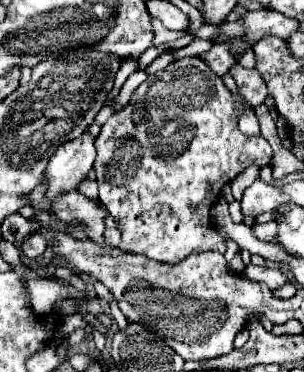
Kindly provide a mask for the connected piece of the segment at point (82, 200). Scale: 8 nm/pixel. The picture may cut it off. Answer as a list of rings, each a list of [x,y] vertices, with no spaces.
[[[78,190],[62,192],[50,200],[52,204],[52,214],[56,220],[70,224],[70,222],[86,222],[90,226],[90,240],[98,242],[98,246],[106,248],[104,242],[104,216],[106,210],[98,208],[94,200],[86,198]]]

